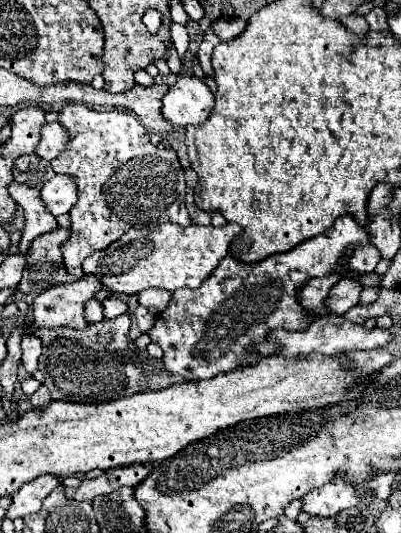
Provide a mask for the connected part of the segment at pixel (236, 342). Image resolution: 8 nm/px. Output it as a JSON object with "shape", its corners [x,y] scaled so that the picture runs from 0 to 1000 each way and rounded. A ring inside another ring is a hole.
{"shape":[[[855,403],[835,411],[835,422],[805,437],[791,441],[771,452],[756,452],[736,467],[716,475],[691,475],[676,478],[646,493],[601,493],[566,478],[541,505],[501,531],[496,542],[441,542],[431,546],[431,557],[421,565],[421,576],[392,591],[392,602],[382,617],[372,621],[377,640],[387,640],[406,655],[406,677],[411,692],[426,704],[451,704],[466,715],[491,715],[491,711],[526,711],[556,696],[576,696],[606,681],[626,685],[641,681],[646,674],[661,674],[666,666],[681,666],[701,651],[666,640],[661,632],[681,617],[721,617],[721,621],[756,621],[766,610],[781,602],[776,587],[761,583],[746,572],[746,542],[761,535],[761,527],[781,520],[805,520],[835,505],[845,493],[860,463],[870,456],[895,456],[915,460],[920,456],[920,437],[910,426],[890,422],[880,407]]]}

